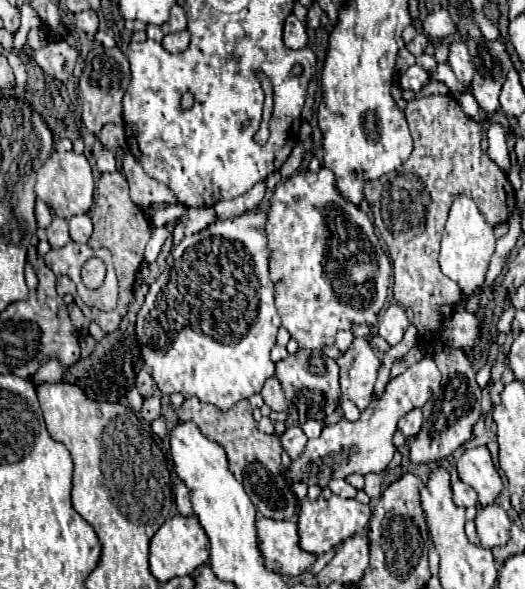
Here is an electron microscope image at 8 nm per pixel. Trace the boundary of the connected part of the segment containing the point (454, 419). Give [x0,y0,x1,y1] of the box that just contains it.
[408,348,480,466]

